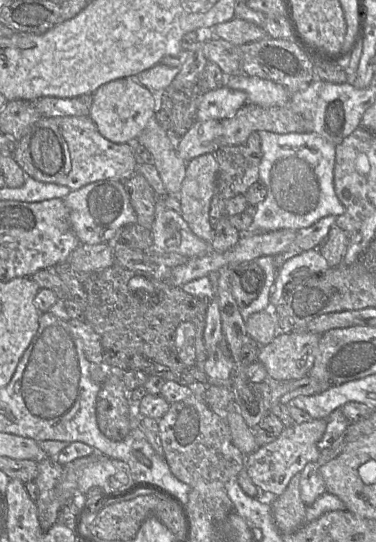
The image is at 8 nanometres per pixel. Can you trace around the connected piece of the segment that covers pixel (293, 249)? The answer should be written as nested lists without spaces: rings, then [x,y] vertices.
[[[329,215],[321,218],[310,227],[296,231],[294,242],[284,252],[274,256],[276,267],[279,269],[288,259],[309,249],[316,248],[335,225],[336,220],[336,216]]]

